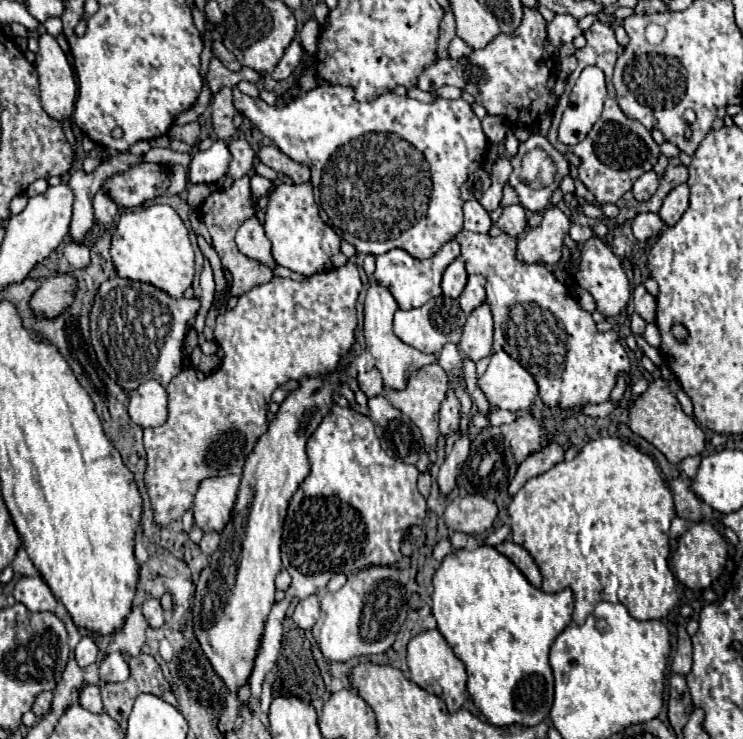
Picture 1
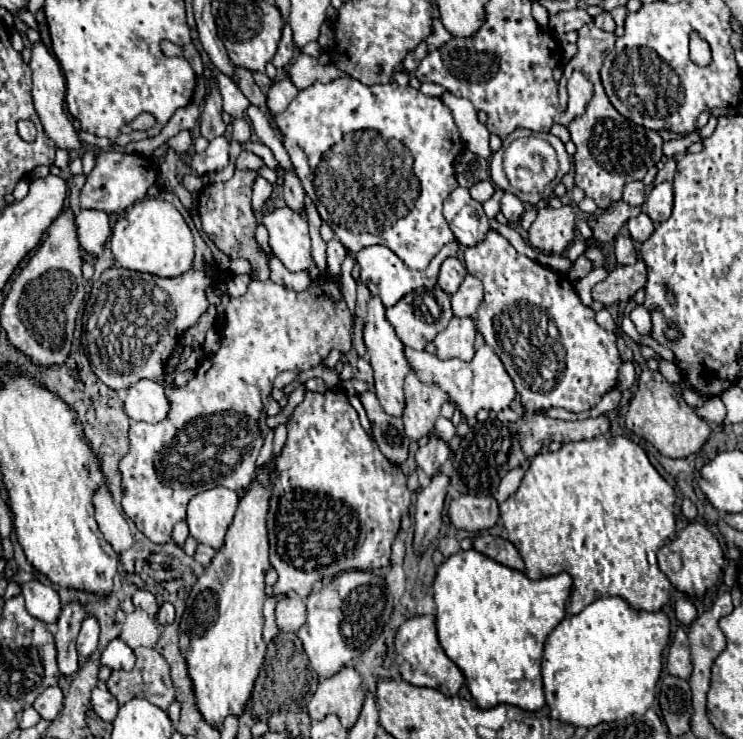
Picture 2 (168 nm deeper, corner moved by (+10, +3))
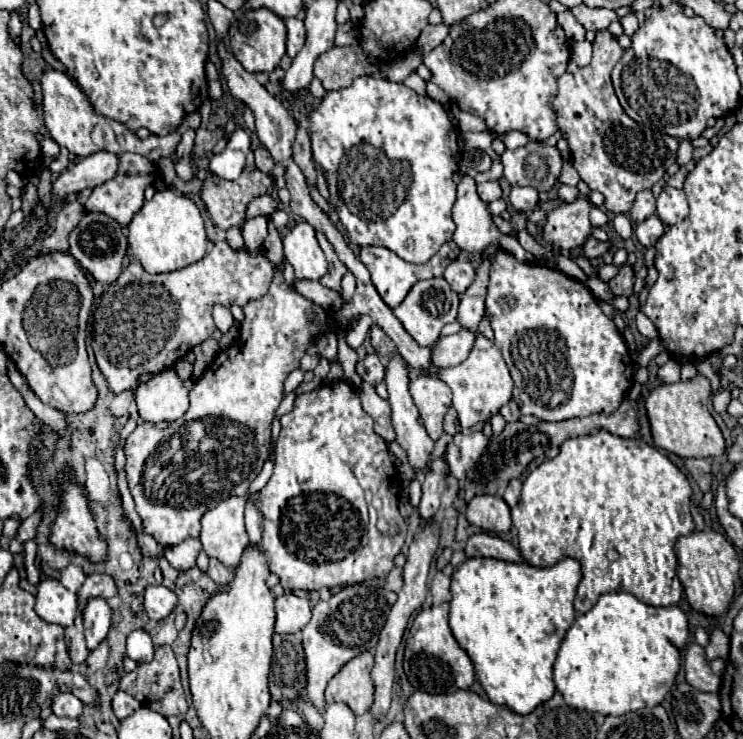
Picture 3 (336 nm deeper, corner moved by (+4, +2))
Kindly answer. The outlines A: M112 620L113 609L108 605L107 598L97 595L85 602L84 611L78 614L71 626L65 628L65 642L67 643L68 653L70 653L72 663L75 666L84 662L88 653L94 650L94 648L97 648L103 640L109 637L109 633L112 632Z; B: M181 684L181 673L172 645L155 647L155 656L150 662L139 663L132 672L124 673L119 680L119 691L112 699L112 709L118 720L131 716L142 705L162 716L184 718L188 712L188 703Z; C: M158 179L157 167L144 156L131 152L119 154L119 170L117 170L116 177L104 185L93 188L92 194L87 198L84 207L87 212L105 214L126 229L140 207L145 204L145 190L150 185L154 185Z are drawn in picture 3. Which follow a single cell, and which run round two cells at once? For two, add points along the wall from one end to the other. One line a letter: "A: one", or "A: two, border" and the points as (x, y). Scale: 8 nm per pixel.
A: two, border (81, 612), (85, 645), (90, 650)
B: two, border (119, 691), (122, 690), (130, 693), (143, 704)
C: one

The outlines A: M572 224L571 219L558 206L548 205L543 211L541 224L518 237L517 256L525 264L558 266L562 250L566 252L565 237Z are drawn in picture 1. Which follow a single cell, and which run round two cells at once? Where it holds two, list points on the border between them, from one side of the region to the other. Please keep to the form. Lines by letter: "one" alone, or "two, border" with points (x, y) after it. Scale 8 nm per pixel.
A: one

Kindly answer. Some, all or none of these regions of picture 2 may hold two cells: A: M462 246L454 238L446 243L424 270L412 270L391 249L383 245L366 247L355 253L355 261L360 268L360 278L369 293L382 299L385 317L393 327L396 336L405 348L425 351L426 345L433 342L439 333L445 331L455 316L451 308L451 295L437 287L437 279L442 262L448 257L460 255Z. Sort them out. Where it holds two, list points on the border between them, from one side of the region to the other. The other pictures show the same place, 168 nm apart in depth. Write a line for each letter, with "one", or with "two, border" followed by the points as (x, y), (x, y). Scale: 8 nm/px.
A: two, border (436, 286), (429, 289), (420, 287), (411, 290), (394, 304), (385, 308)

